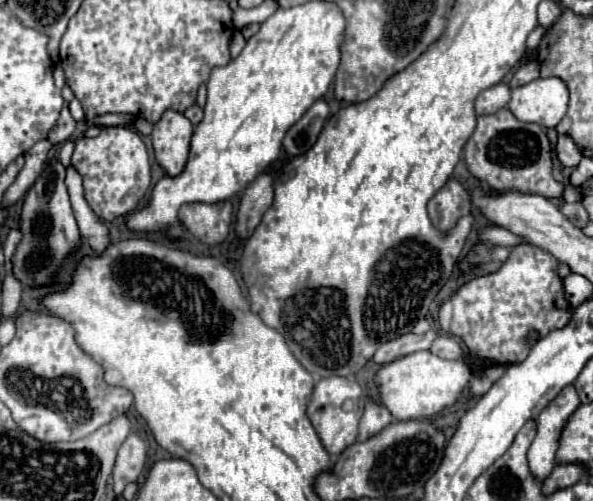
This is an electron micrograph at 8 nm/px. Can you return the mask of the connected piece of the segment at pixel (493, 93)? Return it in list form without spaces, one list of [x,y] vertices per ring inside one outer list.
[[[500,82],[488,90],[484,90],[478,98],[476,98],[476,116],[484,116],[484,114],[494,114],[500,108],[504,108],[510,100],[510,88]]]

